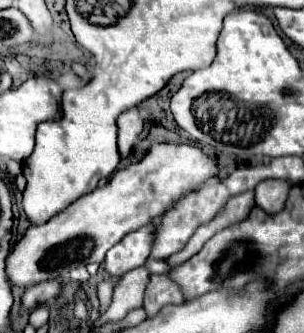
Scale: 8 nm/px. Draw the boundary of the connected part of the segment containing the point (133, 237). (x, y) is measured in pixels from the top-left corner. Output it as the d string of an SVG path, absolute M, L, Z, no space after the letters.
M143 226L135 232L129 232L119 244L115 244L103 262L103 268L109 276L123 276L125 272L145 264L153 242L153 228Z

